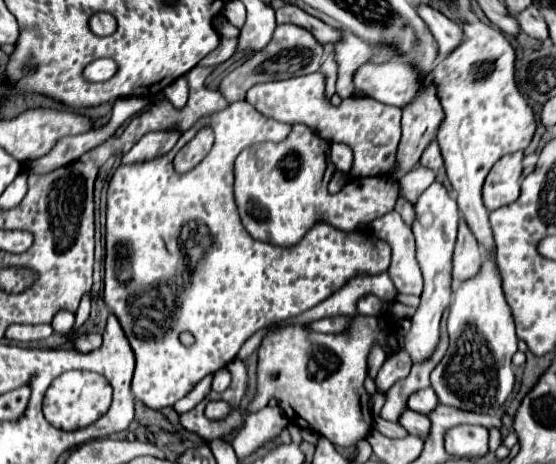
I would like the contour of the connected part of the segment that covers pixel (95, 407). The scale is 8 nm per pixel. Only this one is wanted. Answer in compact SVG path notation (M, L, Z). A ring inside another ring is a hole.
M67 371L61 373L47 389L43 399L45 419L57 429L79 429L91 425L109 409L113 390L104 376L90 371Z

